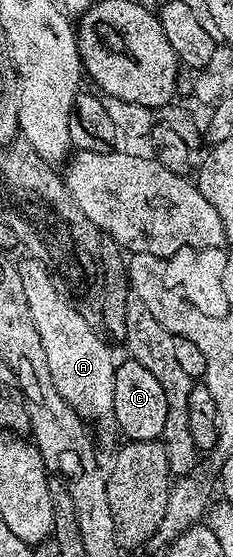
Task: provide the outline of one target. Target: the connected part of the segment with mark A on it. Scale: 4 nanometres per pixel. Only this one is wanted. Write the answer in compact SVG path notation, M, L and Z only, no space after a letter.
M36 260L17 262L19 280L23 280L23 293L27 295L27 309L31 312L31 320L35 320L35 332L39 332L39 340L43 340L43 352L47 352L47 365L51 368L51 380L55 380L55 388L59 388L59 396L71 404L71 408L86 423L113 422L113 397L115 396L115 357L109 351L110 343L100 333L93 331L93 326L73 307L74 303L66 298L57 288L57 283L49 269Z

